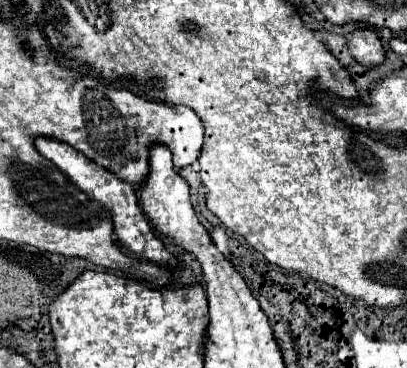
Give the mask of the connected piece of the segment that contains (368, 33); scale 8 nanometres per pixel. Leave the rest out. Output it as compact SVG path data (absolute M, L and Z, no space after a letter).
M367 27L355 29L351 33L351 39L347 41L347 47L351 57L365 67L377 67L385 61L385 49L379 37Z

